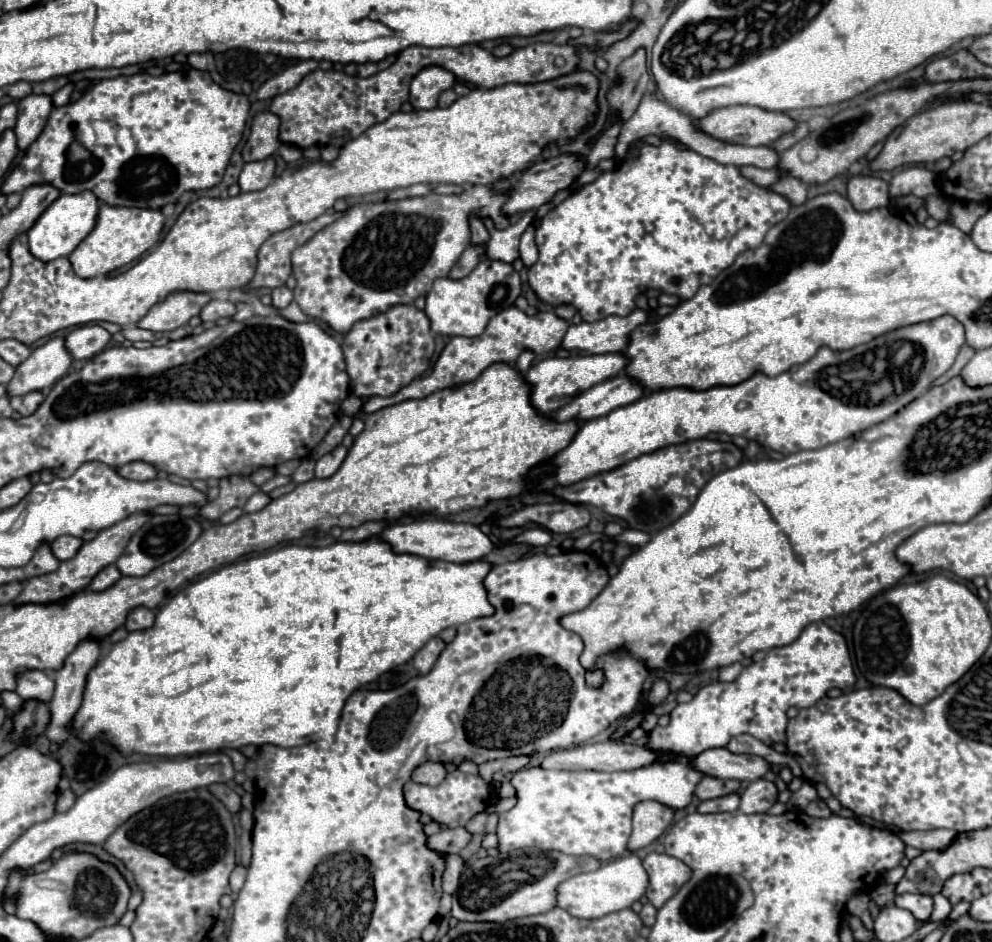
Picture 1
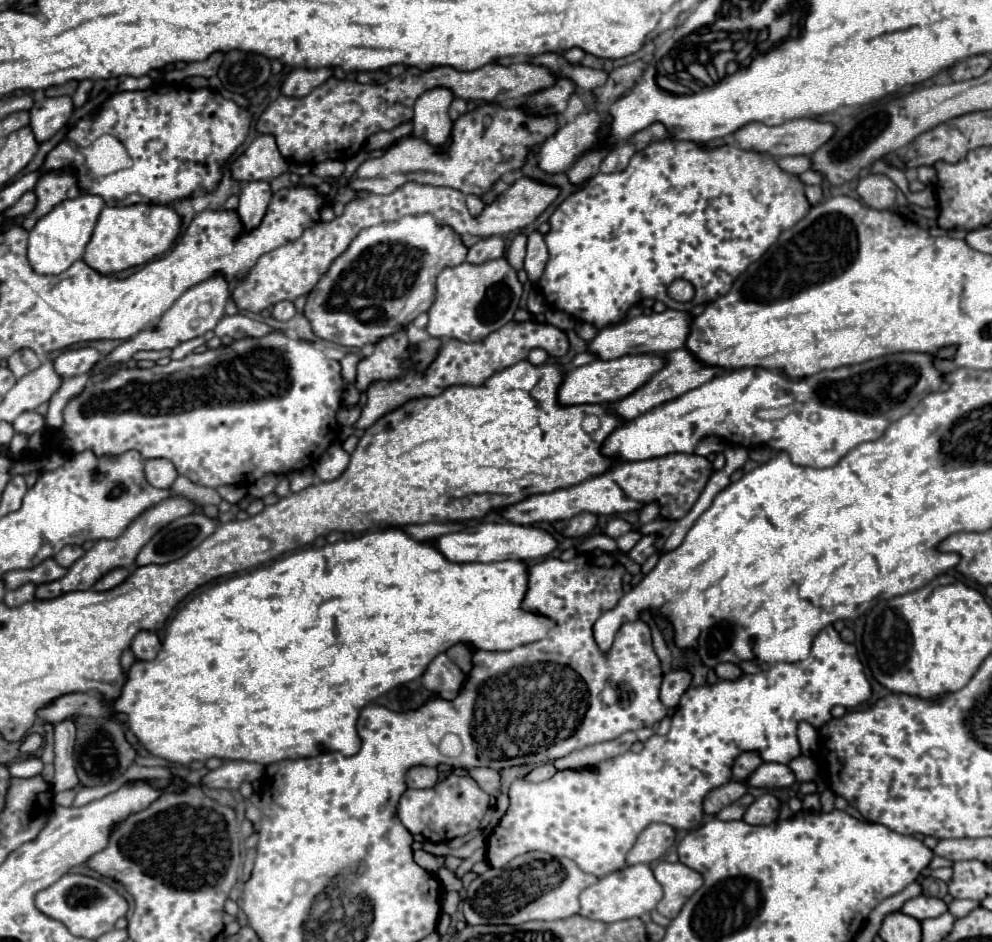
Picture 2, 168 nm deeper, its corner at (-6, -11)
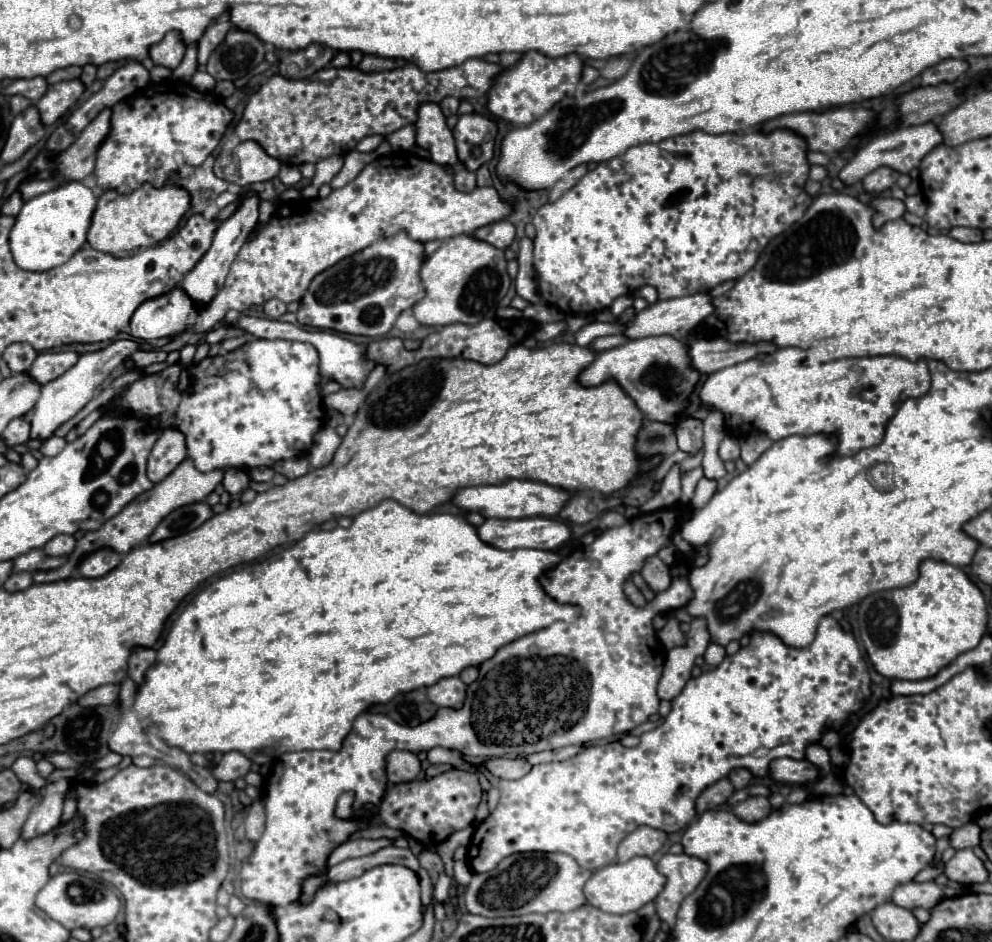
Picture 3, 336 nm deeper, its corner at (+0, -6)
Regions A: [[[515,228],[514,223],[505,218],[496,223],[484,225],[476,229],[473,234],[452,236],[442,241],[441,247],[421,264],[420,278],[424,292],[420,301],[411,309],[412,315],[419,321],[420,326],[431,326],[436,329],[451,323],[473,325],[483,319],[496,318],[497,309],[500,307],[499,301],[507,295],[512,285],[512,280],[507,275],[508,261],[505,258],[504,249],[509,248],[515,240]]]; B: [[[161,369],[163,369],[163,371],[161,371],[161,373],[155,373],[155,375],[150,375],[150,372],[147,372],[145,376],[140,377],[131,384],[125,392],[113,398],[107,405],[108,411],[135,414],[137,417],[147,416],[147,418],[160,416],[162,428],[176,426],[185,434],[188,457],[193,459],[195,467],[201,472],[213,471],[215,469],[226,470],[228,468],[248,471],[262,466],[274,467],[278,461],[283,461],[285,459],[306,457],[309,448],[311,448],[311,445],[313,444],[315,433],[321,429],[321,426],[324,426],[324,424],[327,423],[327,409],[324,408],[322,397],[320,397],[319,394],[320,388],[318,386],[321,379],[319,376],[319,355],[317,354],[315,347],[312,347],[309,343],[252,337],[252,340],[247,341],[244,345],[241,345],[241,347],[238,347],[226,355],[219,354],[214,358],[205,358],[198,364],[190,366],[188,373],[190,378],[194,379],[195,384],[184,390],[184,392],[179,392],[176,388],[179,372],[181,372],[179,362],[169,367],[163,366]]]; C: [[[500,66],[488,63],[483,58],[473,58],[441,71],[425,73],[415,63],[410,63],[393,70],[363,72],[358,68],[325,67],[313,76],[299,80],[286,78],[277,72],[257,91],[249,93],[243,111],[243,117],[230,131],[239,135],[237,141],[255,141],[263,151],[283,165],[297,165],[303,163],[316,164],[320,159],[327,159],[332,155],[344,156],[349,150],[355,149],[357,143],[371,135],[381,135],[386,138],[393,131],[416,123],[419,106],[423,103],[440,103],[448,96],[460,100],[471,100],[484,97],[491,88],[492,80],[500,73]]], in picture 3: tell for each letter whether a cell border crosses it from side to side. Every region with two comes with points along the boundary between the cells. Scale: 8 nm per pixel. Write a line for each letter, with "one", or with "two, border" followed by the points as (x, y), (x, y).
A: two, border (471, 234), (487, 242), (503, 250)
B: one
C: one

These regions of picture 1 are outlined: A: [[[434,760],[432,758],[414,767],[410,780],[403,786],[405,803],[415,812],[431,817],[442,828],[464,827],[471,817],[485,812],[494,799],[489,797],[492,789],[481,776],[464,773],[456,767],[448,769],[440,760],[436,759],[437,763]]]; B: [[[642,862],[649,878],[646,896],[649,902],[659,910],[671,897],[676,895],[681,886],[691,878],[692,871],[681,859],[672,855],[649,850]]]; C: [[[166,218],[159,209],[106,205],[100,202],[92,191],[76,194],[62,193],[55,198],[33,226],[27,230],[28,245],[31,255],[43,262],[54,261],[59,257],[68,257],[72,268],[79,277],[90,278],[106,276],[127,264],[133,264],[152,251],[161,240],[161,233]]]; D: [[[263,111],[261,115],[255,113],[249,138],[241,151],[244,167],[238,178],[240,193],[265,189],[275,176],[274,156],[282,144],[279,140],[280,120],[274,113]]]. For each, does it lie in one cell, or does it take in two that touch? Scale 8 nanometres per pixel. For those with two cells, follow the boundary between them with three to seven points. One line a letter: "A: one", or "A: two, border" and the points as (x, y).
A: two, border (449, 769), (438, 784), (431, 785), (410, 780)
B: one
C: two, border (100, 202), (94, 226), (68, 256)
D: two, border (273, 158), (268, 156), (261, 160), (244, 164)

